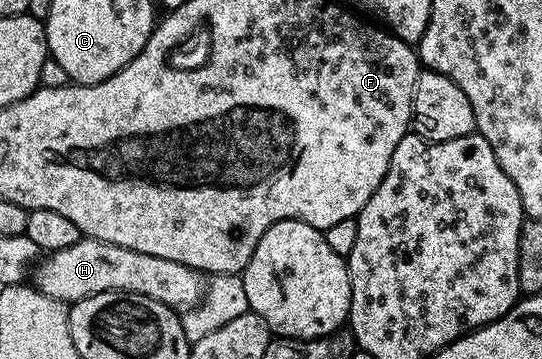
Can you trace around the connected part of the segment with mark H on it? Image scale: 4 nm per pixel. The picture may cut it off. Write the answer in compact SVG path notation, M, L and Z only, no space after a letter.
M88 238L75 242L75 246L67 246L58 252L48 253L32 269L31 280L43 294L62 302L76 302L104 292L130 292L131 294L143 294L147 298L155 298L155 302L163 302L163 306L174 310L188 310L202 303L207 287L202 273L183 266L179 262L171 262L171 258L155 258L155 254L139 254L139 250L127 250L111 242Z

